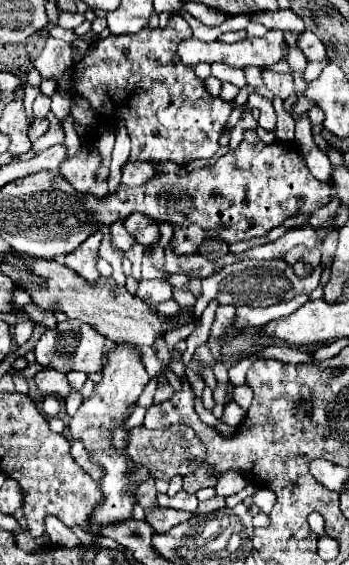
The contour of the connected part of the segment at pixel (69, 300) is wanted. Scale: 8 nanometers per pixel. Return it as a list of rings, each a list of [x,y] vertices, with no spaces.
[[[23,257],[25,265],[29,265],[37,275],[49,279],[47,287],[33,287],[33,285],[23,285],[27,293],[31,295],[33,303],[47,309],[47,307],[59,307],[67,317],[81,319],[89,327],[95,327],[103,337],[115,341],[115,343],[129,343],[129,345],[149,345],[153,347],[159,337],[165,333],[179,329],[183,325],[193,323],[193,307],[181,309],[173,317],[159,315],[157,311],[151,311],[139,297],[129,295],[125,287],[115,285],[113,279],[99,279],[97,285],[89,285],[83,277],[75,275],[75,271],[67,269],[65,265],[59,265],[57,261],[47,261],[47,259],[31,259]]]

